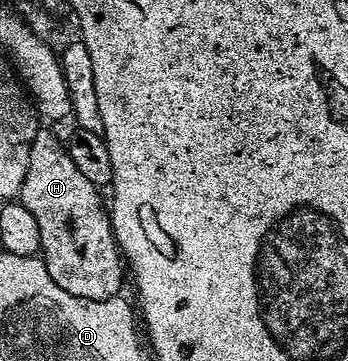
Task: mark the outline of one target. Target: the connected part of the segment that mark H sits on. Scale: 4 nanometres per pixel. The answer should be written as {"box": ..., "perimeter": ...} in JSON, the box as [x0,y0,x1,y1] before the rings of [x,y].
{"box":[19,128,123,300],"perimeter":[[[41,128],[35,136],[34,143],[31,146],[30,164],[27,166],[27,176],[23,179],[23,186],[19,195],[19,200],[27,208],[27,212],[31,212],[31,216],[35,216],[35,221],[39,224],[39,236],[41,237],[41,254],[45,260],[47,272],[51,272],[51,280],[55,280],[55,284],[59,284],[59,288],[63,288],[63,292],[71,292],[71,296],[79,296],[86,300],[107,300],[108,298],[118,297],[121,291],[121,266],[123,270],[123,255],[117,249],[117,241],[113,235],[113,223],[109,220],[107,206],[101,203],[102,191],[91,184],[91,180],[87,180],[87,176],[83,176],[83,172],[79,172],[79,168],[75,168],[75,160],[71,160],[68,149],[52,134],[49,128]]]}

